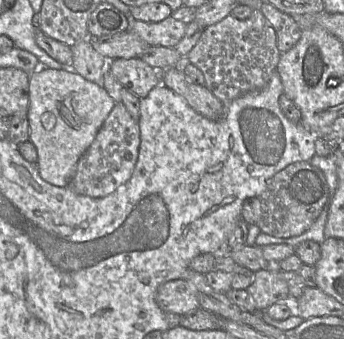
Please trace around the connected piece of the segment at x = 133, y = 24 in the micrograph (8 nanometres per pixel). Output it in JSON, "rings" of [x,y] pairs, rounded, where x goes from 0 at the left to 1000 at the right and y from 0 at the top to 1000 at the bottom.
{"rings":[[[372,47],[375,88],[433,136],[506,142],[538,103],[544,71],[500,47],[465,65],[413,65]]]}

